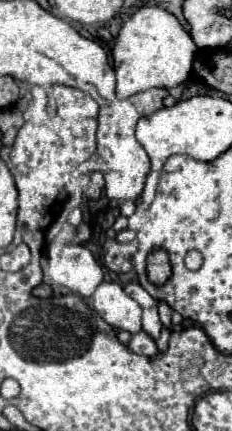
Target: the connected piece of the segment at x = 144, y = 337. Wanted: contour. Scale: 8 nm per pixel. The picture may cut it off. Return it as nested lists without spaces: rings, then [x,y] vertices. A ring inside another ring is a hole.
[[[143,330],[137,332],[131,342],[129,342],[129,348],[135,352],[135,354],[143,354],[143,356],[155,356],[157,354],[157,344],[153,338],[149,338],[149,334],[145,334]]]

